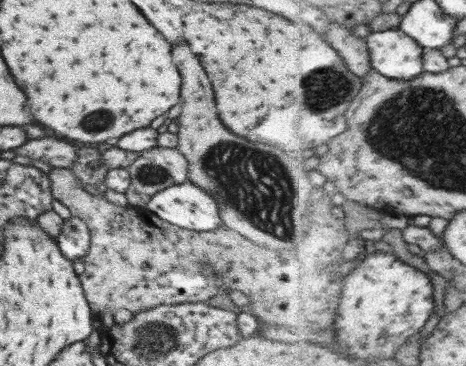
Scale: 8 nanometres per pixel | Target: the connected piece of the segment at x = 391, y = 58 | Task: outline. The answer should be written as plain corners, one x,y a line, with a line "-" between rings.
403,29
371,32
367,36
374,68
388,78
415,80
425,74
425,48

